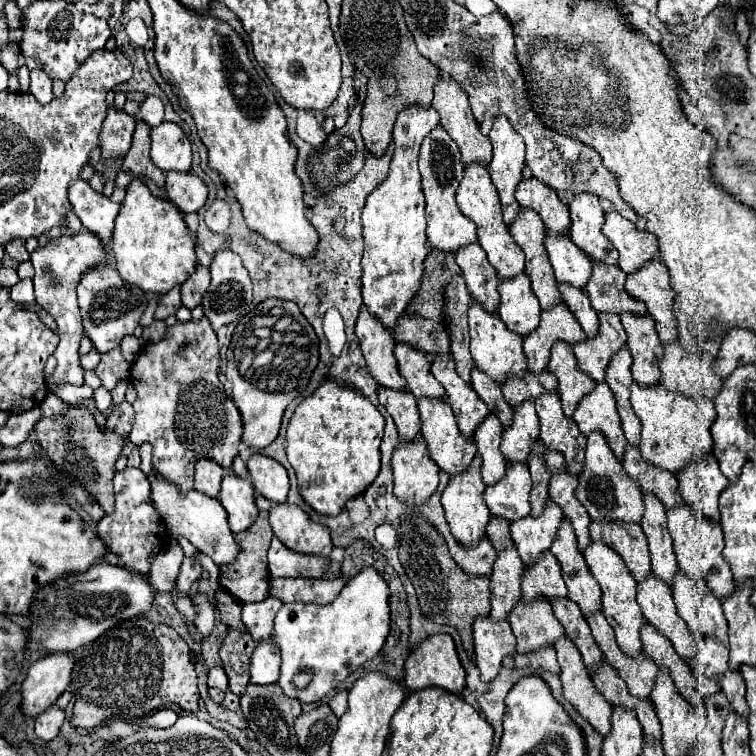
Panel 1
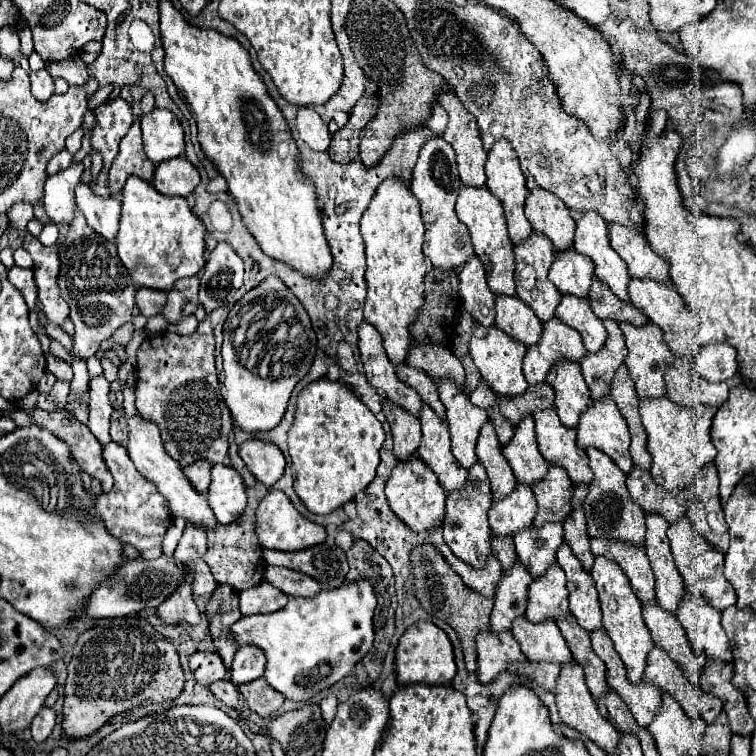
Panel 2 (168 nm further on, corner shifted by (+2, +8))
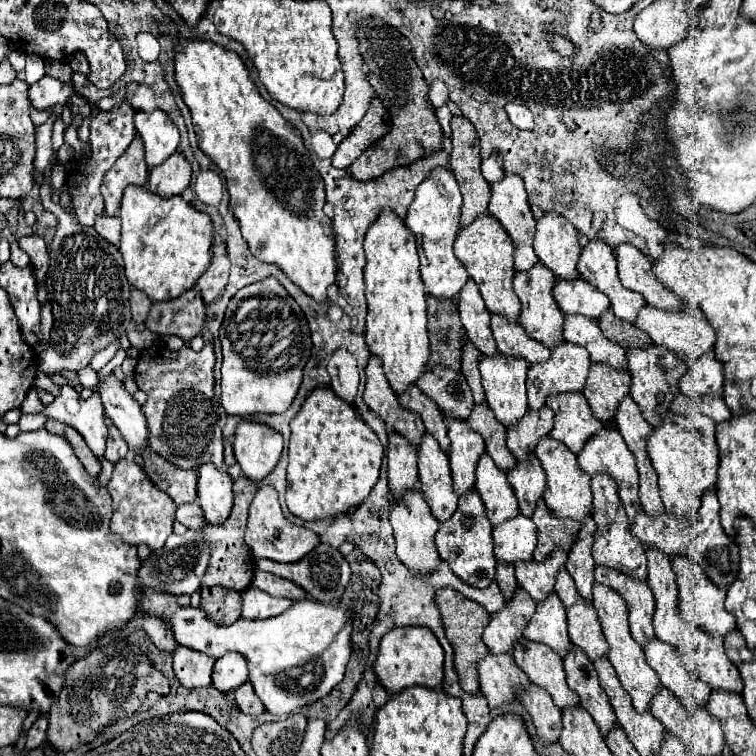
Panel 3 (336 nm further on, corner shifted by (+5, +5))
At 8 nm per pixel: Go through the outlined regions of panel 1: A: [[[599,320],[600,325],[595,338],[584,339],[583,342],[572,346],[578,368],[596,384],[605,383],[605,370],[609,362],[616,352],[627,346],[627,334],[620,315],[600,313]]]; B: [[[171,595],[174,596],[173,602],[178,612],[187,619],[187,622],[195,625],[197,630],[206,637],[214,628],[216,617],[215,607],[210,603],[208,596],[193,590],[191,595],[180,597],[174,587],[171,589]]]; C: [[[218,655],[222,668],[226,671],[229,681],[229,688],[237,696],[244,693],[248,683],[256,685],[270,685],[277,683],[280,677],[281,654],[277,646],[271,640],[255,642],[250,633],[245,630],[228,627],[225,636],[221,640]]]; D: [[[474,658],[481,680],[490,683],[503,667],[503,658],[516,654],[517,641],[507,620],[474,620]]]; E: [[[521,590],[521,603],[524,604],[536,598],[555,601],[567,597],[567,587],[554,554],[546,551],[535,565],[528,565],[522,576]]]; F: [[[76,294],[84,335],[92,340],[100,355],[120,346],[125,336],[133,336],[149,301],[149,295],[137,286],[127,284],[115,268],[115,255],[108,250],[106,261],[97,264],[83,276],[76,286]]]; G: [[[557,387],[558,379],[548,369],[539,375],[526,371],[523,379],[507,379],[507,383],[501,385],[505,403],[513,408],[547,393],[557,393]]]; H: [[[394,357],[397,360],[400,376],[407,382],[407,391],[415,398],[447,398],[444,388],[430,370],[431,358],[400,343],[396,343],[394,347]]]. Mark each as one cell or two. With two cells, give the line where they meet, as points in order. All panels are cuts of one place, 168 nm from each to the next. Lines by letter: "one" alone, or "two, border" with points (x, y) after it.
A: one
B: two, border (191, 595), (190, 601), (194, 610), (193, 623)
C: two, border (257, 642), (249, 659), (249, 682)
D: one
E: one
F: one
G: one
H: one

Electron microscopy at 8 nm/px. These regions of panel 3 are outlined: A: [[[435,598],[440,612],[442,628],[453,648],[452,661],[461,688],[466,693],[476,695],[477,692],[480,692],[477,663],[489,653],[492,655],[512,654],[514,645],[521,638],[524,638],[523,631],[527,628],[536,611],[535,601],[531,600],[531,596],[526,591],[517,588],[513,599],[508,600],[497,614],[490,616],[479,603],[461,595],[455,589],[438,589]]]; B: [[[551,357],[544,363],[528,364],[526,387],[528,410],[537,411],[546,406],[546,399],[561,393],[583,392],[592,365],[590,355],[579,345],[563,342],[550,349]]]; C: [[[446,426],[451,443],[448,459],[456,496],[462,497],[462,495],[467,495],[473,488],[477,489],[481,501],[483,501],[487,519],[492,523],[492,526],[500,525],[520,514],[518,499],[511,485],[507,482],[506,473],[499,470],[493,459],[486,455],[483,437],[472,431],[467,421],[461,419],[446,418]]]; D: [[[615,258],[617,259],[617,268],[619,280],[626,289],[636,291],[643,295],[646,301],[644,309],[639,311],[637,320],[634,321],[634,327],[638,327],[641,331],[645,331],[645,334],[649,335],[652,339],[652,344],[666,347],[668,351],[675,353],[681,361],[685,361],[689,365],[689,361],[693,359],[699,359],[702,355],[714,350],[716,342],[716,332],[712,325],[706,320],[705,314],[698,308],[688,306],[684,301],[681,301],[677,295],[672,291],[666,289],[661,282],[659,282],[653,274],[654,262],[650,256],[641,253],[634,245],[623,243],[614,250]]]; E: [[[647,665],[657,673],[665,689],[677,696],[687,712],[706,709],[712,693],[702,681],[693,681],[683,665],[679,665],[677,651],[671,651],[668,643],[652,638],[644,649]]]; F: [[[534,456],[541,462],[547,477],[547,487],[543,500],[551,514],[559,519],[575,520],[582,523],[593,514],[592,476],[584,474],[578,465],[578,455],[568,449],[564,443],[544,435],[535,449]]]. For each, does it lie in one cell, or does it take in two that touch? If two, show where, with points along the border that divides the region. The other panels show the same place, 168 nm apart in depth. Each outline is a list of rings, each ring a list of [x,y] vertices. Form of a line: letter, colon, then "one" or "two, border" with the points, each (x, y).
A: two, border (491, 616), (481, 635), (482, 642), (489, 652)
B: one
C: two, border (485, 454), (478, 460), (476, 465), (474, 487)
D: two, border (646, 304), (669, 311), (679, 311), (687, 305)
E: one
F: one

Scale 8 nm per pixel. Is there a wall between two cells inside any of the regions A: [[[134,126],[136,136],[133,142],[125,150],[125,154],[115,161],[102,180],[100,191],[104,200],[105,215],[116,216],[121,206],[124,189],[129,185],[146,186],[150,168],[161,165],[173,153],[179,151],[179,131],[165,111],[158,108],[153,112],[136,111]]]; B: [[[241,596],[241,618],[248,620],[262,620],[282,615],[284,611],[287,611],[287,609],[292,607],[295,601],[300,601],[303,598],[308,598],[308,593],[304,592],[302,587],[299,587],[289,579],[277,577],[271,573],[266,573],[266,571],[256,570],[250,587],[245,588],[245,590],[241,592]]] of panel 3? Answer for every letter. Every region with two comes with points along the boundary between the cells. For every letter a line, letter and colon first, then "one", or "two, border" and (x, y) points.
A: two, border (137, 135), (143, 145), (144, 160), (150, 167)
B: two, border (251, 584), (272, 596), (289, 598), (293, 602)

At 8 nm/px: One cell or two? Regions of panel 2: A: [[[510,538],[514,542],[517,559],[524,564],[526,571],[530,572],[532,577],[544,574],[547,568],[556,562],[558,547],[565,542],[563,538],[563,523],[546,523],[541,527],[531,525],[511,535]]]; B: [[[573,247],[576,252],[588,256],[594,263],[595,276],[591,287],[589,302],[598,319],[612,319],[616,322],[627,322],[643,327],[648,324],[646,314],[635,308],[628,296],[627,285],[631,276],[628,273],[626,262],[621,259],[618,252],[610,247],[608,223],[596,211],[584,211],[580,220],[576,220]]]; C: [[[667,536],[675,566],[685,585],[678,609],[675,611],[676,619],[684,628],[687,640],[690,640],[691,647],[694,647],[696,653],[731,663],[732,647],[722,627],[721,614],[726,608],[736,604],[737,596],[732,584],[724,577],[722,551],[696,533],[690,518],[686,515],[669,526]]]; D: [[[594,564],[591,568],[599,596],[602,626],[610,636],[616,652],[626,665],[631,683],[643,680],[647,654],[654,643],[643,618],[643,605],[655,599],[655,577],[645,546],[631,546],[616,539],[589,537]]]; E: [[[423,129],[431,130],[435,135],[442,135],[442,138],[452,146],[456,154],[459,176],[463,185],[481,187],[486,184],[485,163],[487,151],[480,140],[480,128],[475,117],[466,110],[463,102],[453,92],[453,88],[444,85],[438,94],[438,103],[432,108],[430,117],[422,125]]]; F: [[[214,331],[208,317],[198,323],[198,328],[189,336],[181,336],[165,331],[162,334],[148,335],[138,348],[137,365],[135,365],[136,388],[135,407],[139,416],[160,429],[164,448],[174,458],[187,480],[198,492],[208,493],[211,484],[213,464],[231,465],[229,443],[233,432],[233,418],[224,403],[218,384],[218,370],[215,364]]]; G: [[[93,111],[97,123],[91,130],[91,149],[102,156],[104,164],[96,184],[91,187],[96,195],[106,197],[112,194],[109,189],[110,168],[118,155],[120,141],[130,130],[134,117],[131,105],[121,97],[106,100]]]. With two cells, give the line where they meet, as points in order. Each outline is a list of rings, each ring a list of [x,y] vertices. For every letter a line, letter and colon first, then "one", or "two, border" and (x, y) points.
A: one
B: two, border (595, 274), (620, 299), (629, 301)
C: two, border (685, 587), (698, 595), (702, 595), (721, 611)
D: two, border (595, 555), (604, 555), (621, 569), (630, 584), (631, 590), (642, 605)
E: two, border (438, 103), (447, 114), (446, 125), (441, 134)
F: two, border (213, 463), (207, 459), (196, 459), (183, 469)
G: one

